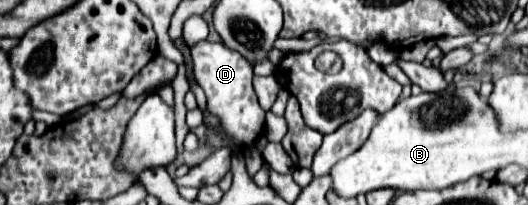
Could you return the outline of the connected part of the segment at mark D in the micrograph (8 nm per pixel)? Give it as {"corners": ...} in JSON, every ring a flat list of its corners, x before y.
{"corners":[[200,41,190,49,190,53,194,61,194,77,206,93,206,111,220,123,220,131,206,125,206,145,212,151,222,147,236,147,238,151,246,151,258,141,266,115,252,89,252,65,238,51,228,49,224,43]]}

